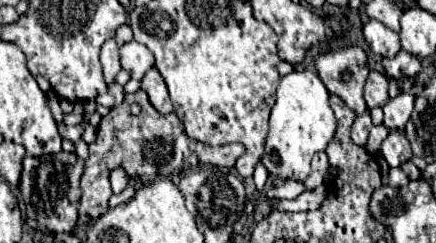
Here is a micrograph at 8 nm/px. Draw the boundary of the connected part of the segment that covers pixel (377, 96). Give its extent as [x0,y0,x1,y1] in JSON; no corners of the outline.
[365,70,389,110]

